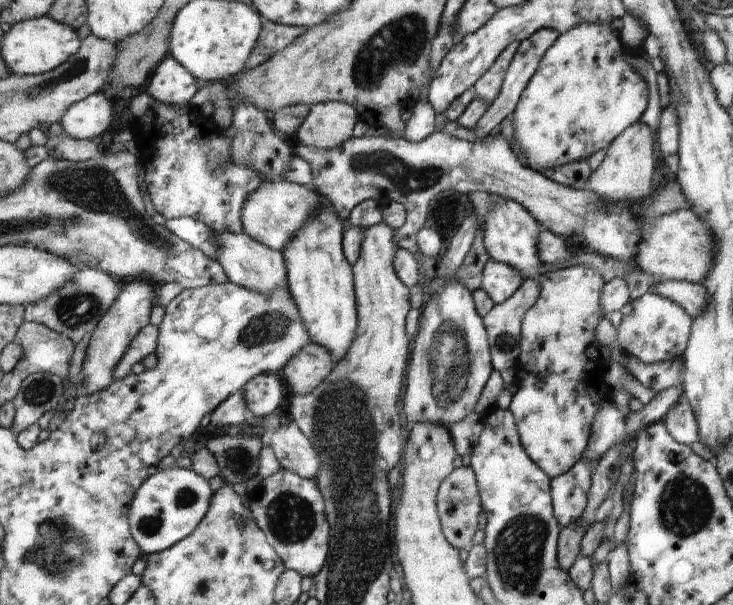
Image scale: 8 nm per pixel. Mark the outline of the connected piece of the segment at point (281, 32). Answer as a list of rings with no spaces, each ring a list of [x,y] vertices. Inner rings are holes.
[[[262,18],[261,36],[246,63],[246,69],[257,67],[265,60],[272,58],[277,52],[284,51],[289,44],[308,30],[304,26],[288,26]]]

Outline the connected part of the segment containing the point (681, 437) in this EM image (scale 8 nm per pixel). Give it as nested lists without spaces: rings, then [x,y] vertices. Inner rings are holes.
[[[684,395],[665,415],[665,427],[673,435],[674,440],[684,445],[698,441],[698,425],[692,407]]]

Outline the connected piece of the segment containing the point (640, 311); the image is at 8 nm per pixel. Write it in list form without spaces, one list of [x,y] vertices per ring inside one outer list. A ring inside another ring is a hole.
[[[648,291],[640,298],[629,301],[620,312],[622,312],[622,322],[617,329],[617,343],[638,362],[654,364],[664,360],[676,360],[682,356],[688,336],[691,335],[692,318],[676,301]]]

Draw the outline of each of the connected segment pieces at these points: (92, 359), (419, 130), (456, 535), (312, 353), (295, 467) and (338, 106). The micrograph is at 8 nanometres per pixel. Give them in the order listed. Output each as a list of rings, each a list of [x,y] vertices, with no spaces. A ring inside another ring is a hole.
[[[132,280],[132,282],[128,282],[126,288],[122,288],[122,292],[114,300],[114,304],[102,316],[93,330],[86,349],[86,356],[81,370],[82,394],[96,394],[96,392],[105,391],[113,383],[113,372],[116,370],[117,364],[127,354],[133,340],[141,334],[146,324],[151,321],[150,310],[152,310],[154,291],[149,282]]]
[[[418,98],[406,114],[404,137],[409,141],[420,142],[435,130],[436,113],[427,100]]]
[[[463,466],[454,469],[454,476],[450,476],[450,480],[442,484],[442,492],[438,492],[437,507],[437,511],[442,512],[441,527],[446,528],[446,536],[450,536],[450,544],[454,544],[454,548],[470,548],[474,532],[478,530],[480,514],[484,510],[477,475],[472,467]]]
[[[310,342],[298,355],[289,360],[280,375],[287,390],[295,394],[308,394],[333,371],[335,360],[329,349]]]
[[[294,421],[281,425],[276,432],[269,432],[266,442],[274,451],[281,468],[298,473],[306,480],[316,478],[320,468],[318,454]]]
[[[326,102],[312,106],[308,118],[301,124],[296,138],[312,148],[330,150],[352,139],[356,124],[354,106],[346,102]]]

